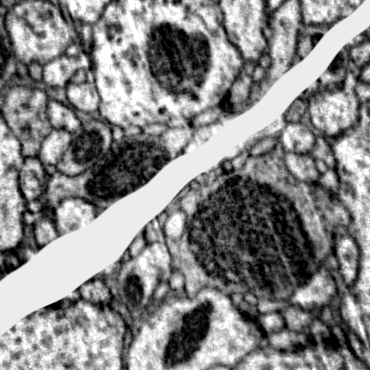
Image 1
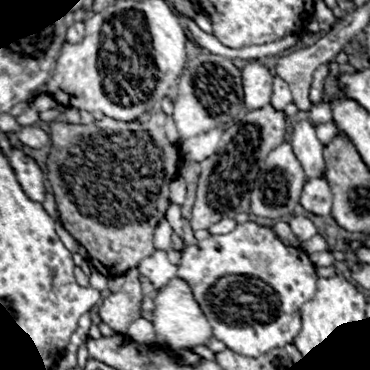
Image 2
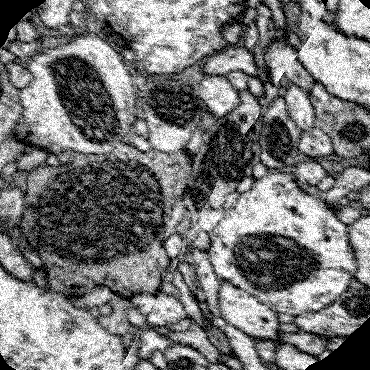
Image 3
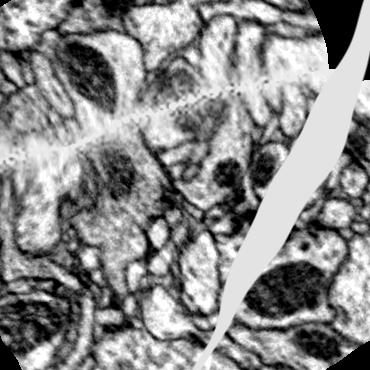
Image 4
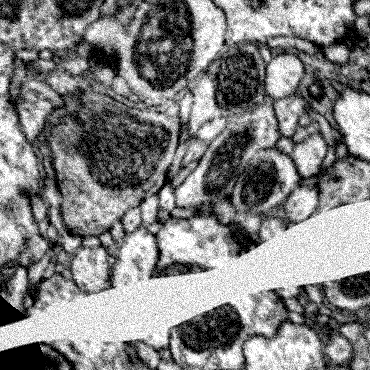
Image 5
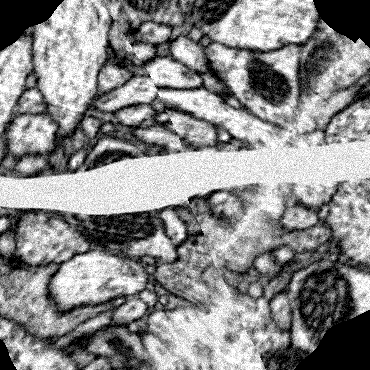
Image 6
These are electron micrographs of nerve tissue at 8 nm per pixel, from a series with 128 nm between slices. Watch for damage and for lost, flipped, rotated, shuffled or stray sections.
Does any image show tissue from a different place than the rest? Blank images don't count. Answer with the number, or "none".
none

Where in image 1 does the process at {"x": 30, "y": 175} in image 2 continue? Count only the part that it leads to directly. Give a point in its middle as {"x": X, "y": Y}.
{"x": 347, "y": 252}

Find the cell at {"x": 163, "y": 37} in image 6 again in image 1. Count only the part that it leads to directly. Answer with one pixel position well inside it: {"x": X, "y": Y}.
{"x": 61, "y": 117}

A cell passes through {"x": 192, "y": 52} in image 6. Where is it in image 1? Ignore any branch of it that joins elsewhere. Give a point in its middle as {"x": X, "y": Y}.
{"x": 83, "y": 96}

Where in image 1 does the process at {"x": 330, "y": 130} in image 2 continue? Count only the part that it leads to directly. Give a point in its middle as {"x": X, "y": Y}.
{"x": 33, "y": 179}

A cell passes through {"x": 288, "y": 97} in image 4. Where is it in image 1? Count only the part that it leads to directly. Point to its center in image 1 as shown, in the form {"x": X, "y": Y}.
{"x": 55, "y": 147}

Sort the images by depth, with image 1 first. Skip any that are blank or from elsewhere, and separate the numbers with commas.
1, 3, 2, 5, 4, 6

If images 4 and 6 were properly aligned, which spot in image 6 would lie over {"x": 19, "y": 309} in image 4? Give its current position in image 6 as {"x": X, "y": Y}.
{"x": 321, "y": 322}

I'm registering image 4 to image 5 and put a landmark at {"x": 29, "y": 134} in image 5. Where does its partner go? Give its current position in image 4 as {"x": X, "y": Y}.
{"x": 38, "y": 225}

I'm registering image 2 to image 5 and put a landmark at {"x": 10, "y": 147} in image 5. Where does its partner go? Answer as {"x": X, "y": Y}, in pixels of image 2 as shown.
{"x": 33, "y": 222}

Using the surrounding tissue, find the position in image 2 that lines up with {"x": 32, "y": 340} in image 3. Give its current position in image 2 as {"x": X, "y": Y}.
{"x": 13, "y": 251}

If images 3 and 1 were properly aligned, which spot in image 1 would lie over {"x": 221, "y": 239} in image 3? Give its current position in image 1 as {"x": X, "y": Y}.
{"x": 196, "y": 102}

